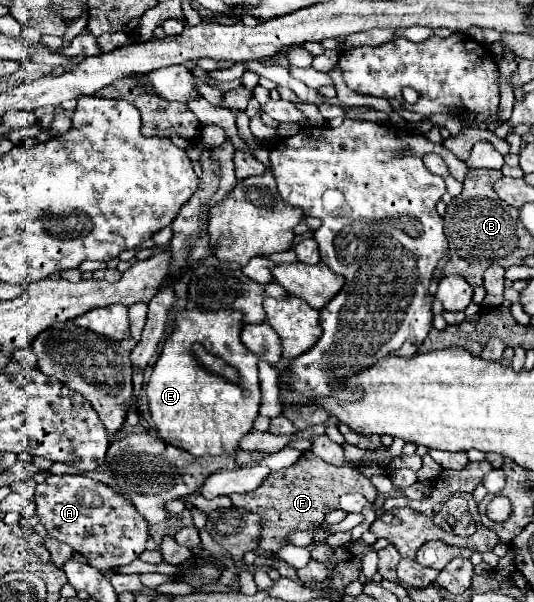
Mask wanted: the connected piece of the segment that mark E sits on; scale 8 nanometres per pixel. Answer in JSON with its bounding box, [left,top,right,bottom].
[146,308,260,456]

